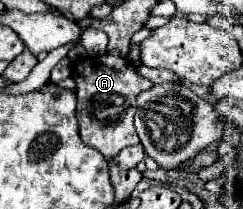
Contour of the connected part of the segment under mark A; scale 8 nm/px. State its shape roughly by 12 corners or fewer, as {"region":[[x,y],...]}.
{"region":[[121,56],[73,64],[81,140],[105,160],[139,144],[153,82]]}

